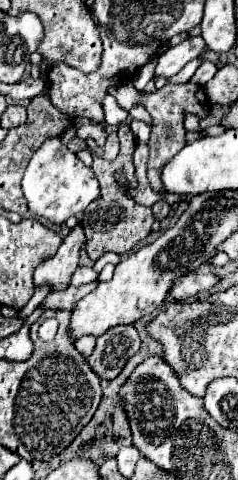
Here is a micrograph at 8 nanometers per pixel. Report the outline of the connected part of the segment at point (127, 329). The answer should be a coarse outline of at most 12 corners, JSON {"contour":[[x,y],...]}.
{"contour":[[118,326],[96,340],[88,364],[98,378],[120,374],[138,352],[138,330]]}

